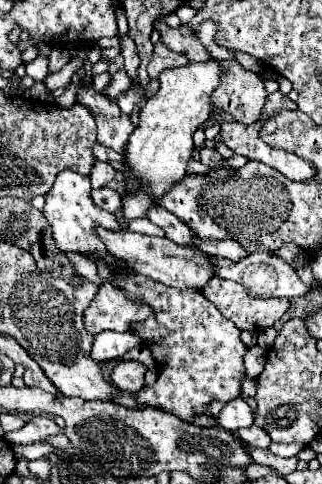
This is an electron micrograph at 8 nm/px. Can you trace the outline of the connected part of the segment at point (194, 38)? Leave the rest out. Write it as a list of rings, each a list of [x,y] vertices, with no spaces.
[[[159,18],[155,22],[155,28],[161,32],[161,42],[169,50],[173,50],[177,54],[185,54],[189,58],[189,62],[211,62],[211,60],[217,60],[201,44],[197,32],[191,30],[189,26],[181,24],[179,28],[171,28],[171,26],[167,26],[167,22],[163,18]]]

